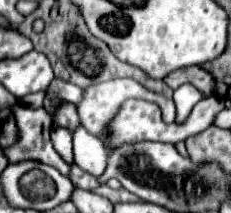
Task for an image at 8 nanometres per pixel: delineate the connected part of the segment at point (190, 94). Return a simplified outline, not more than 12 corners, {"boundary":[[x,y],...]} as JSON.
{"boundary":[[184,84],[174,90],[176,122],[184,122],[204,94]]}

